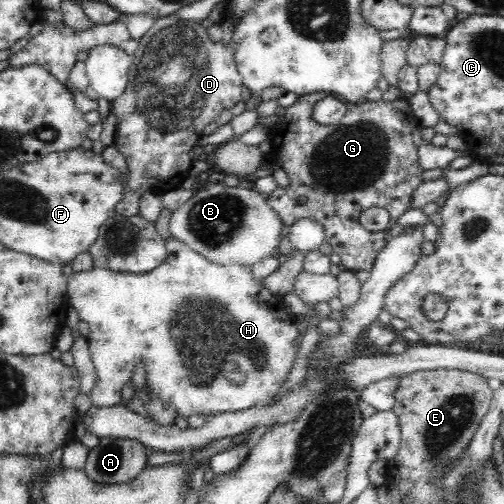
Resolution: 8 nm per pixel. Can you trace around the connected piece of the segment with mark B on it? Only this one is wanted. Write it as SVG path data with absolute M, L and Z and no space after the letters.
M225 181L216 183L204 190L195 192L194 196L187 200L179 209L176 209L171 212L170 215L170 233L172 233L172 237L179 242L184 243L186 247L192 249L192 251L196 253L200 253L202 257L206 258L206 260L210 261L212 264L220 264L220 265L229 265L229 264L238 264L243 267L251 268L256 264L256 262L262 262L265 258L274 257L275 254L281 256L280 254L280 246L282 240L284 240L284 231L286 226L280 221L279 216L270 208L270 205L267 203L267 199L265 196L256 192L255 189L247 190L240 187L228 187L228 184L225 185Z

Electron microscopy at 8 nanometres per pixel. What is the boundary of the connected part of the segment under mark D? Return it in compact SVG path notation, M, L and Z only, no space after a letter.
M172 15L159 18L152 25L152 28L149 28L149 31L139 40L139 47L133 56L133 63L129 72L128 85L126 86L126 89L124 89L122 96L116 98L112 102L114 108L116 109L116 116L118 117L118 126L116 126L114 142L116 147L118 147L119 152L124 156L127 167L127 175L124 178L124 188L122 190L122 198L120 198L120 200L116 202L116 206L114 206L116 214L126 216L127 218L134 218L133 216L140 215L140 200L146 192L150 192L156 196L162 196L165 192L170 192L170 190L179 192L182 181L190 177L195 154L199 151L199 147L202 142L204 142L204 127L215 119L218 119L223 108L231 109L238 104L238 102L241 102L242 89L243 80L240 73L238 73L238 69L236 69L236 63L234 63L234 47L232 47L232 44L225 46L220 42L216 43L212 41L212 39L208 37L205 27L202 26L200 22L176 19L176 17Z

